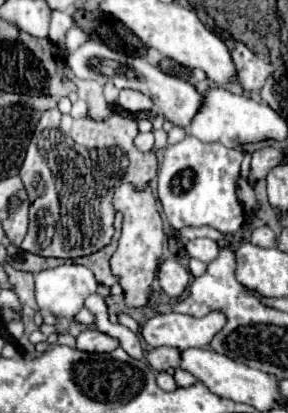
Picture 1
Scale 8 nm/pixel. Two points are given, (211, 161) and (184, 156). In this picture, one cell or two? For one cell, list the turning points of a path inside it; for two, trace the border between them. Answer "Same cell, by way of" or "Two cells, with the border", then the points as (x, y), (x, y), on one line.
Same cell, by way of (195, 154)

